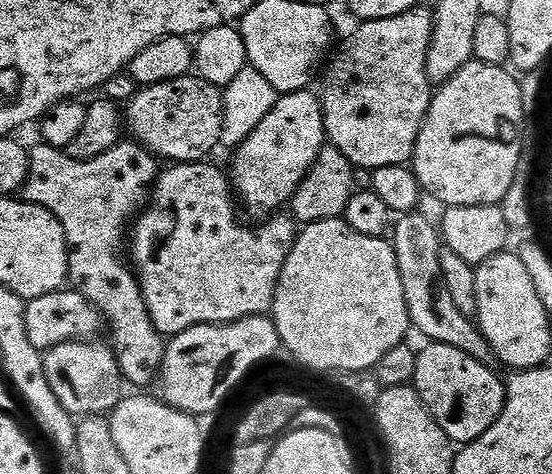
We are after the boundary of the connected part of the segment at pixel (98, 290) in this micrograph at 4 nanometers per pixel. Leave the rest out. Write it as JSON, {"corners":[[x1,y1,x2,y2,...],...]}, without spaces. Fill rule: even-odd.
{"corners":[[120,140,116,146,109,148,109,152,93,160,73,160,64,151,55,150,46,144,38,145,32,145,29,150,29,176,21,191,22,201,37,204,57,216,67,241,67,276,70,285,81,296,85,296,89,304,99,309,109,330,111,326,111,334,115,337,115,358,119,362,119,370,123,373,124,383,128,387,135,386,131,388,147,388,150,382,152,385,156,381,159,365,163,363,165,338,157,332,149,316,149,308,143,299,136,271,125,257,125,243,128,241,129,227,133,219,144,209,149,191,161,173,160,163,154,154,150,154,134,140]]}

